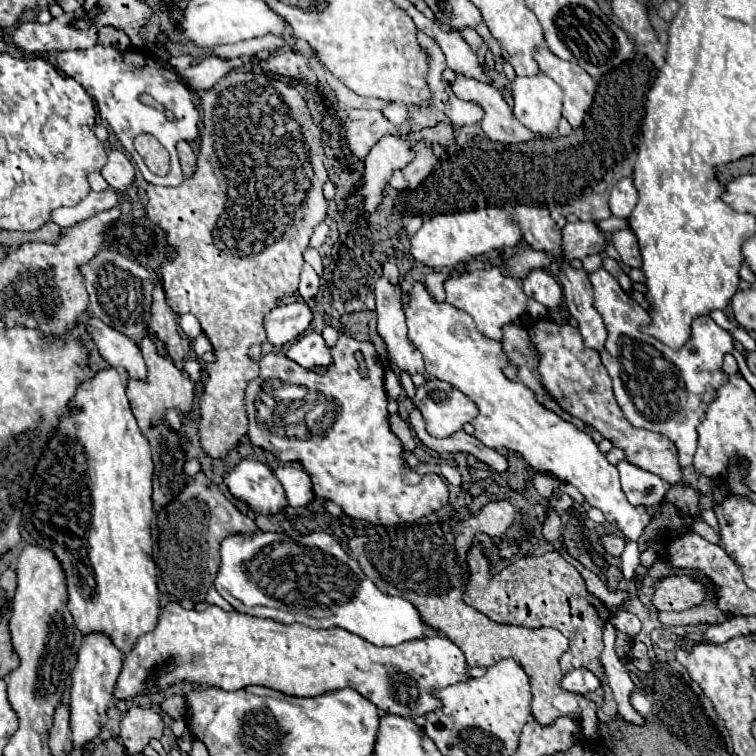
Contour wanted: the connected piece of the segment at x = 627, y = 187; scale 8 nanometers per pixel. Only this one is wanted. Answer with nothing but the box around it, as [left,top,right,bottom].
[609,177,639,219]

